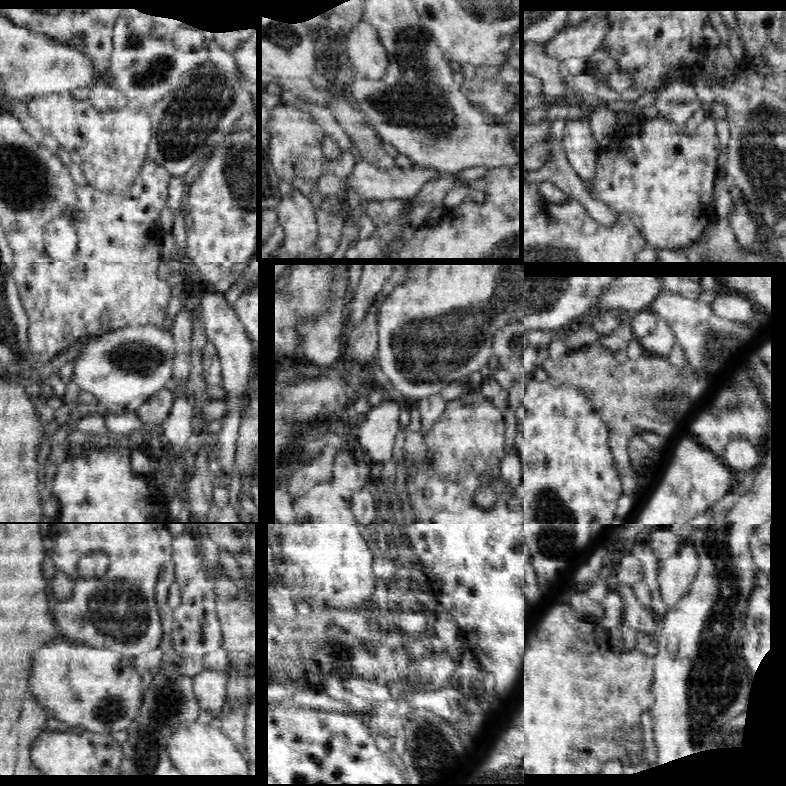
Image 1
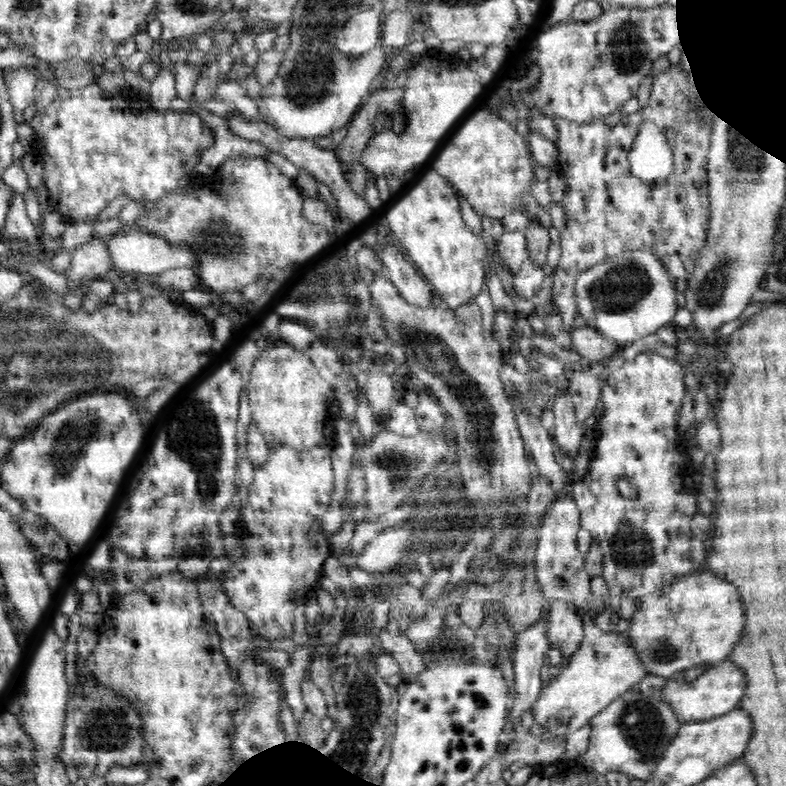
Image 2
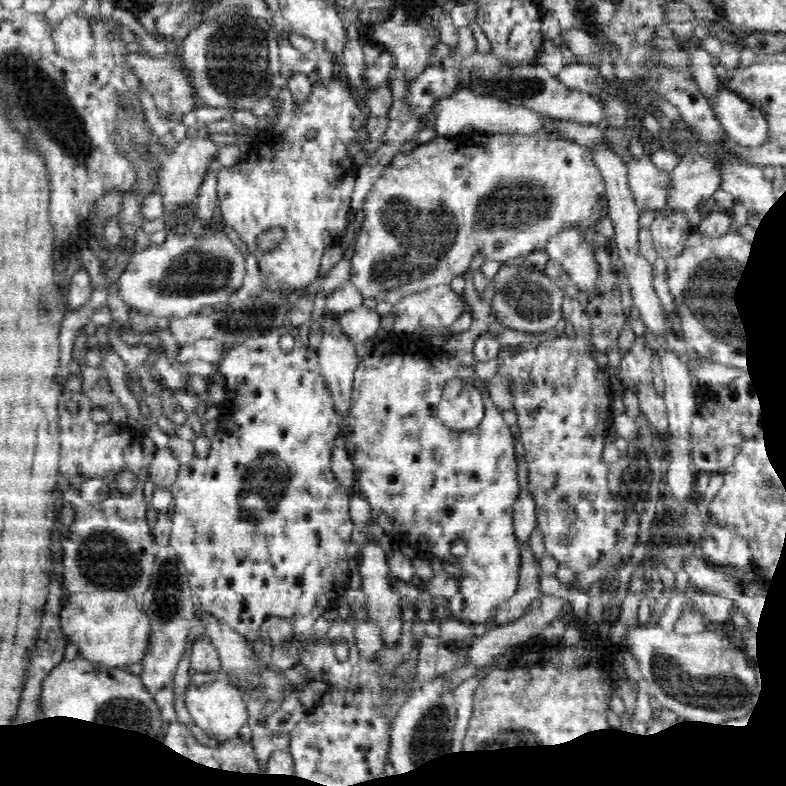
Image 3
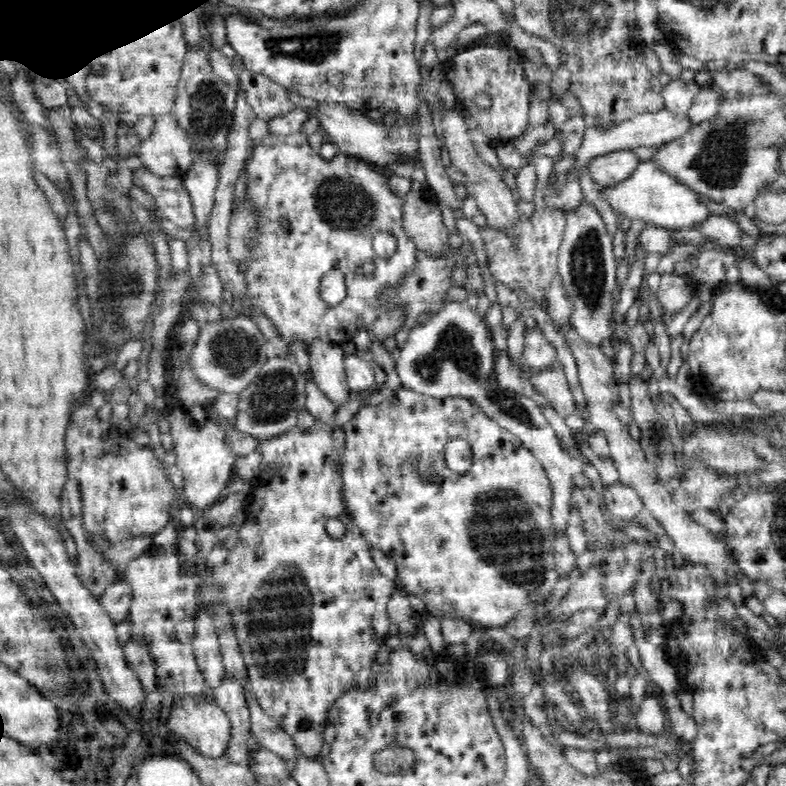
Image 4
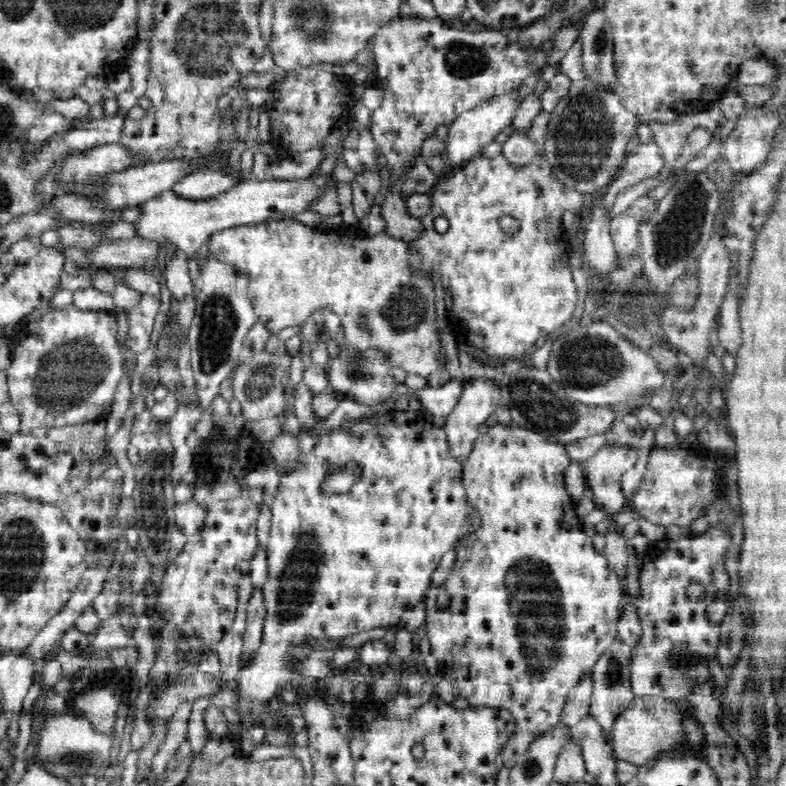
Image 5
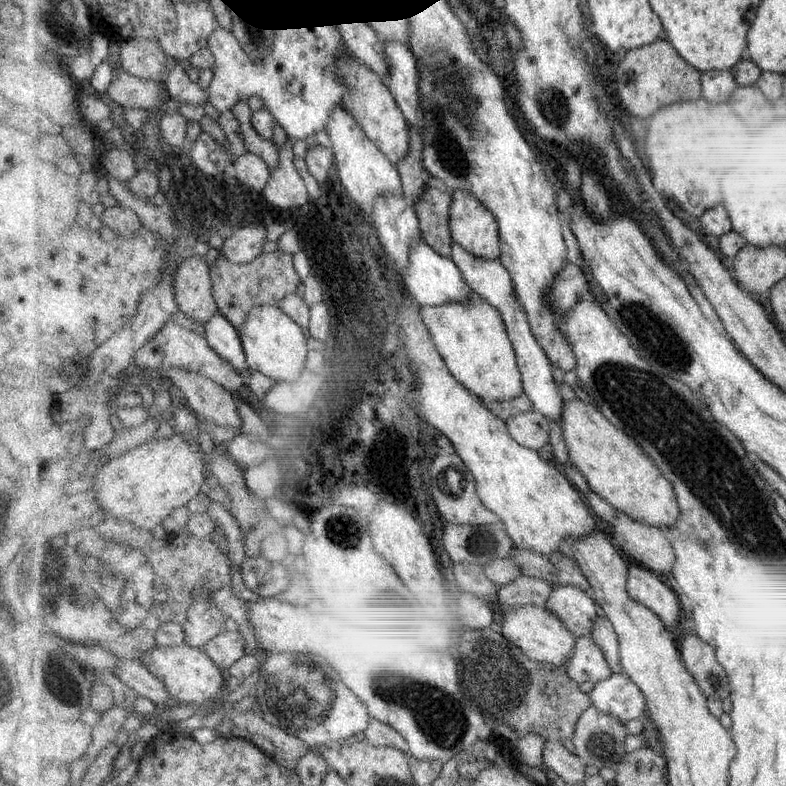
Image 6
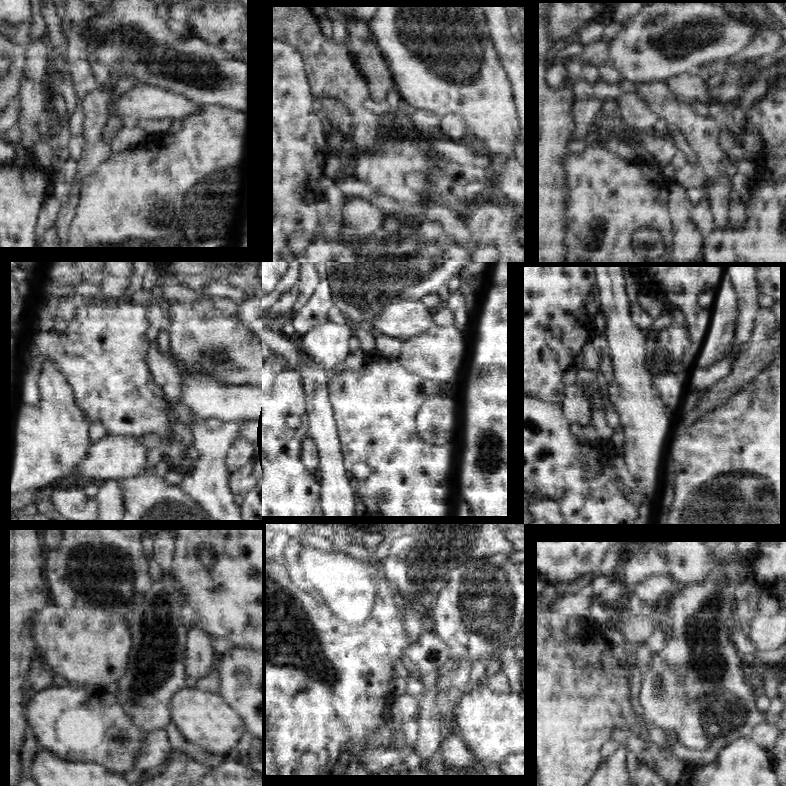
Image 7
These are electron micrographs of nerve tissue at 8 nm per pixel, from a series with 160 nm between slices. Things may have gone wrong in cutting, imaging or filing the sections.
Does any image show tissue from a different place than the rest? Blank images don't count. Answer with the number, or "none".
6

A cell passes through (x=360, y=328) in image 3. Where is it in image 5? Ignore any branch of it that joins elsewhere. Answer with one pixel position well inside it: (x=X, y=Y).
(x=440, y=402)

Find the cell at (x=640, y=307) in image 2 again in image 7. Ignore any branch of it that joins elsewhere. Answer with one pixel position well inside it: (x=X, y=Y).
(x=668, y=38)

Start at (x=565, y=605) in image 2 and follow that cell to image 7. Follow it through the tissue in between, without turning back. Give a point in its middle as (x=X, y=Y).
(x=199, y=655)

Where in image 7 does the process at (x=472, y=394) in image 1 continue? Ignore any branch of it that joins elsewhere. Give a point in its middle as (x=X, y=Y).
(x=436, y=355)

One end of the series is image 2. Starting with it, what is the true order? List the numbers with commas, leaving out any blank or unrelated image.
2, 1, 7, 3, 5, 4

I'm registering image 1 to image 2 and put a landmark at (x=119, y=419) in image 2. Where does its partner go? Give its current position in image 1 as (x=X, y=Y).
(x=646, y=463)

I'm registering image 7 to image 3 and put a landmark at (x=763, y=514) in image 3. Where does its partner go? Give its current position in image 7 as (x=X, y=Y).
(x=484, y=253)

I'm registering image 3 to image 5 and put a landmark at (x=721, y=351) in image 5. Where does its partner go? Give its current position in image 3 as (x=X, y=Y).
(x=83, y=242)

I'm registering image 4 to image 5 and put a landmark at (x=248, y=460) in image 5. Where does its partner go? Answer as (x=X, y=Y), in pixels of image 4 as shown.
(x=564, y=443)

